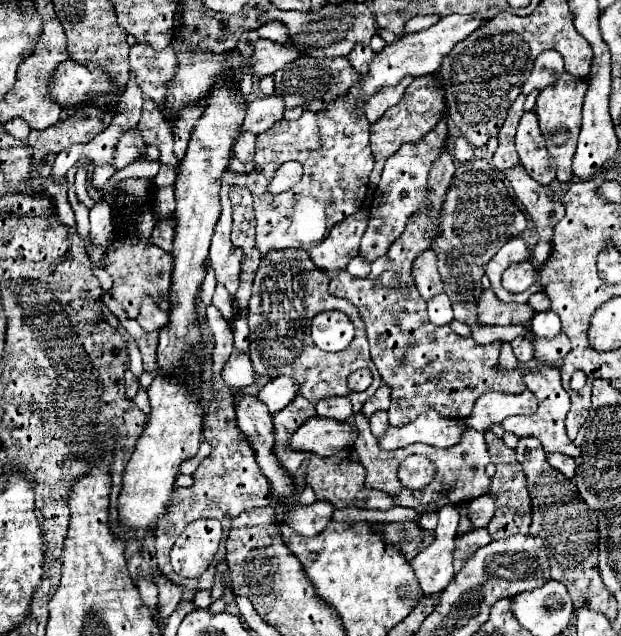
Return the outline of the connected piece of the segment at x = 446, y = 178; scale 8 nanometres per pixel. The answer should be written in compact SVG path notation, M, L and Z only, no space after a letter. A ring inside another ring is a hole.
M446 141L440 157L432 163L428 173L430 209L420 209L412 215L412 219L408 219L408 229L404 229L384 257L378 257L372 263L368 277L358 279L348 271L340 271L328 287L332 295L348 299L358 307L358 313L366 325L372 361L378 367L382 381L392 389L388 421L394 427L414 421L428 409L434 409L450 419L462 419L472 413L474 401L486 391L522 393L526 389L520 368L513 372L494 369L498 363L500 341L478 345L470 337L456 335L450 327L438 327L436 331L426 315L426 301L416 293L416 285L412 281L412 261L422 249L430 247L436 215L442 207L454 169L456 163L452 157L452 141Z

